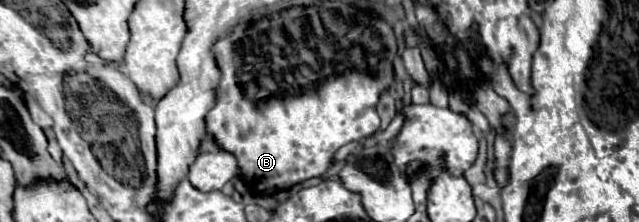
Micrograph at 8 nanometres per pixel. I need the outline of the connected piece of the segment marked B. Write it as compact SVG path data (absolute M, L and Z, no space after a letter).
M239 22L229 36L215 44L213 52L223 76L217 86L217 104L207 114L207 132L215 136L223 150L235 154L239 174L255 194L273 194L275 190L321 176L331 166L335 150L379 130L379 114L375 106L379 94L393 82L397 40L389 22L385 22L377 34L389 42L389 46L385 46L389 58L385 58L385 70L381 70L381 74L349 70L349 74L341 74L341 78L317 86L313 94L297 94L297 98L265 98L265 102L249 102L245 90L241 90L241 82L237 82L237 66L241 66L241 50L237 50L237 42L249 38L249 22Z

